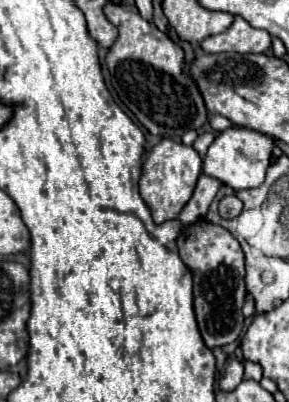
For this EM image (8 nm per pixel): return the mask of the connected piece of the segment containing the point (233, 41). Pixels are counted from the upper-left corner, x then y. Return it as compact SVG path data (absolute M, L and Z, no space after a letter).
M234 17L234 23L218 35L206 37L202 43L198 43L202 51L208 53L264 53L270 49L272 41L268 31L250 27L242 17Z

